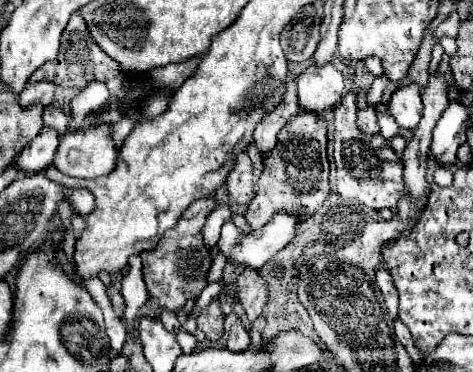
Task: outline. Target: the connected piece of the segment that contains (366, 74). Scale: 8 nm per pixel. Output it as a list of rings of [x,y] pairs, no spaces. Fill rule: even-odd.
[[[359,60],[355,66],[355,72],[353,72],[351,80],[353,80],[353,84],[356,85],[357,92],[359,92],[359,90],[369,89],[375,80],[375,76],[367,70],[365,62],[363,62],[363,60]]]

